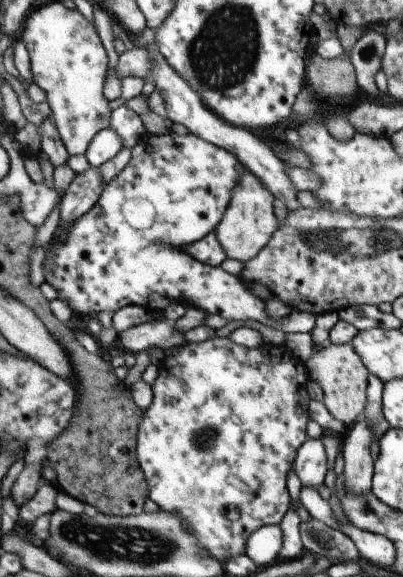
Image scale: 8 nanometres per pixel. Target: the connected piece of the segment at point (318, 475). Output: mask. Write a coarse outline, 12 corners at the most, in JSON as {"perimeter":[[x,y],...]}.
{"perimeter":[[320,438],[307,439],[292,463],[302,487],[318,487],[326,474]]}

